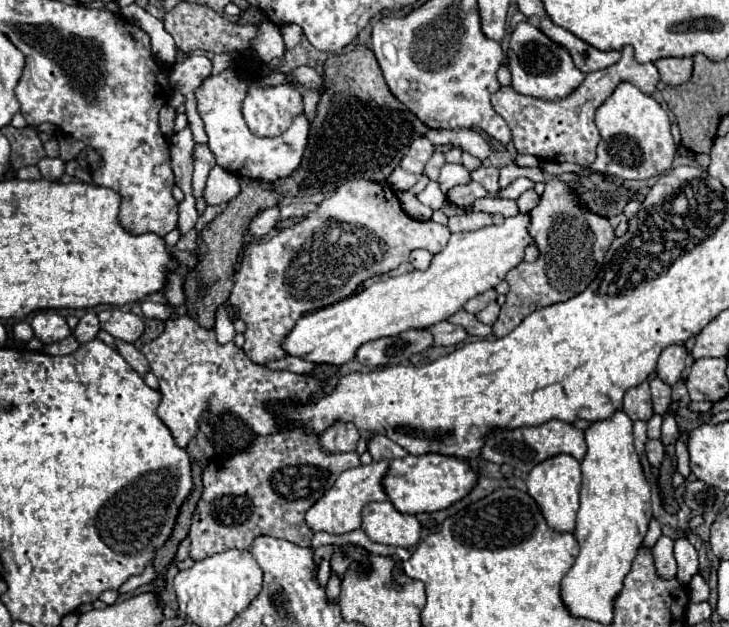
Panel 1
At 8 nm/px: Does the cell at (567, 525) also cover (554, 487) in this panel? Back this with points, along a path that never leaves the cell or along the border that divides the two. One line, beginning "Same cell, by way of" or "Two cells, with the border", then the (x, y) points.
Same cell, by way of (561, 505)

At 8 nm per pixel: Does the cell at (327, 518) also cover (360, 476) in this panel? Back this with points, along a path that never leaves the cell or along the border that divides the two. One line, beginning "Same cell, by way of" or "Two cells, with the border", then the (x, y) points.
Same cell, by way of (328, 501), (340, 496), (346, 480)

